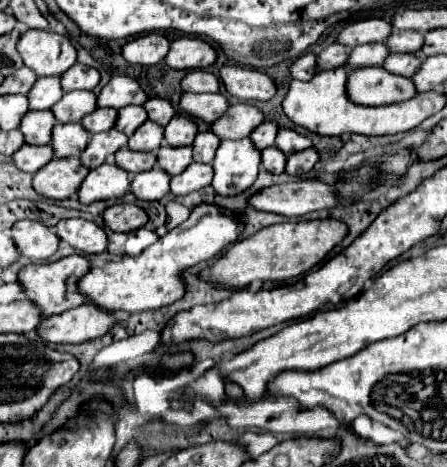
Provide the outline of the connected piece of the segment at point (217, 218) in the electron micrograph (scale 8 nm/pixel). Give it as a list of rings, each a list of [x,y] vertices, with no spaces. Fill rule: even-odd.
[[[199,204],[193,208],[191,216],[175,226],[169,234],[159,238],[153,246],[145,248],[139,256],[123,256],[119,260],[111,260],[103,266],[91,268],[77,280],[79,292],[97,308],[105,312],[143,312],[157,310],[173,304],[185,292],[185,286],[179,278],[179,272],[197,264],[215,258],[221,250],[233,244],[241,234],[239,220],[231,214],[223,214],[217,206]]]

